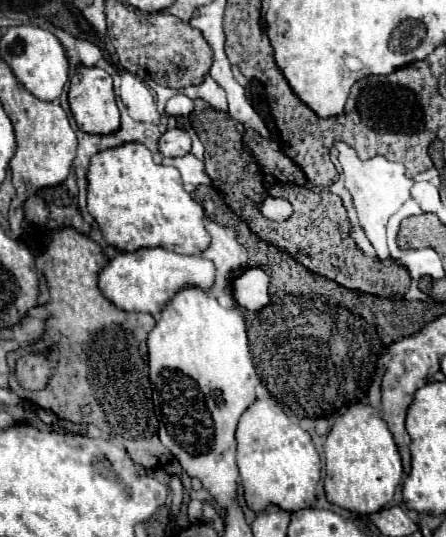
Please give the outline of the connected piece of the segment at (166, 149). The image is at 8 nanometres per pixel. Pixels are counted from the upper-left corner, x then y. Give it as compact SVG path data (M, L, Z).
M167 129L159 139L159 151L165 157L181 157L191 149L191 137L183 129Z

